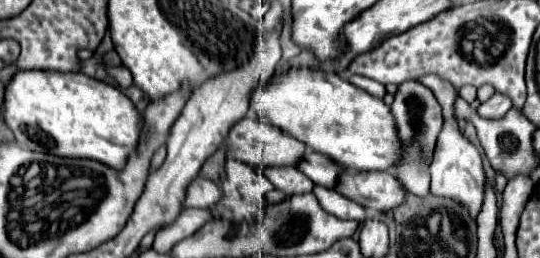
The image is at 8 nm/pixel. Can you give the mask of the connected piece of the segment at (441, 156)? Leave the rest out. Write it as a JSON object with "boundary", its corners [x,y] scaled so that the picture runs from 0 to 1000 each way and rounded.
{"boundary":[[[804,287],[780,298],[776,318],[796,341],[809,376],[822,465],[806,562],[802,632],[798,632],[798,748],[813,756],[813,764],[831,764],[831,771],[843,771],[843,779],[854,779],[854,795],[861,795],[869,810],[869,826],[876,826],[883,841],[891,787],[894,787],[898,663],[894,663],[894,624],[891,624],[887,585],[852,516],[843,446],[839,446],[839,399],[848,376],[848,353],[835,337],[835,326],[826,318],[824,306]]]}

